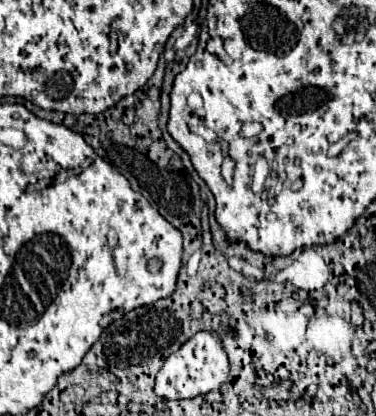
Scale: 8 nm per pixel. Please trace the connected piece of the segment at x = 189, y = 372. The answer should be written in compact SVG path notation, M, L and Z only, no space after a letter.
M197 332L191 340L187 340L177 352L173 352L155 378L155 394L165 400L183 400L207 394L217 390L229 376L227 354L219 342L219 338L211 332Z

